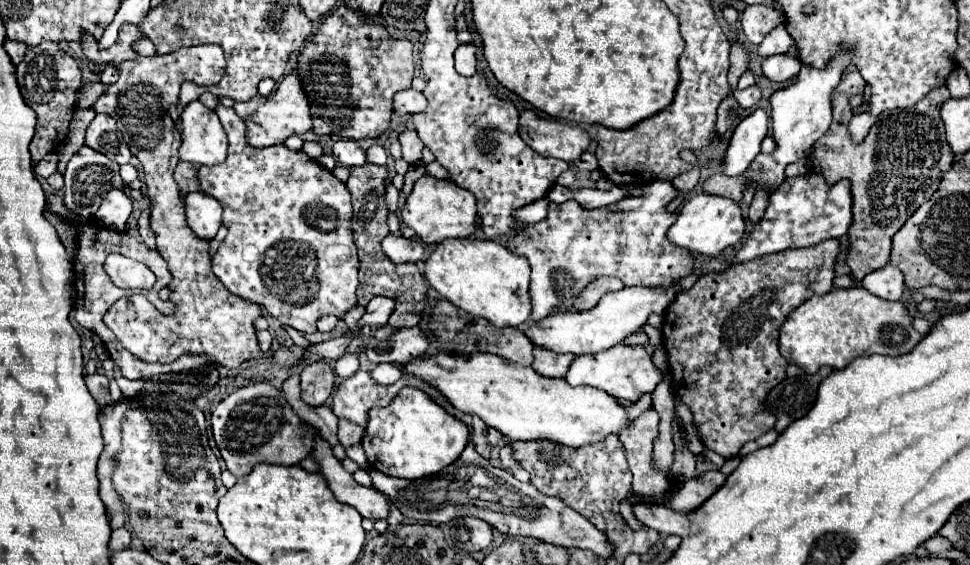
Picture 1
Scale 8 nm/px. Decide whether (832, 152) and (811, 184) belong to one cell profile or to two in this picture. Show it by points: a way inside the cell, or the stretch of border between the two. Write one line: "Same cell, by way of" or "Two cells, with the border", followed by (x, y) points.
Two cells, with the border (811, 157), (817, 161), (822, 177), (824, 177), (828, 185), (832, 186), (838, 183), (838, 181), (843, 180), (850, 182), (853, 217), (848, 234)

